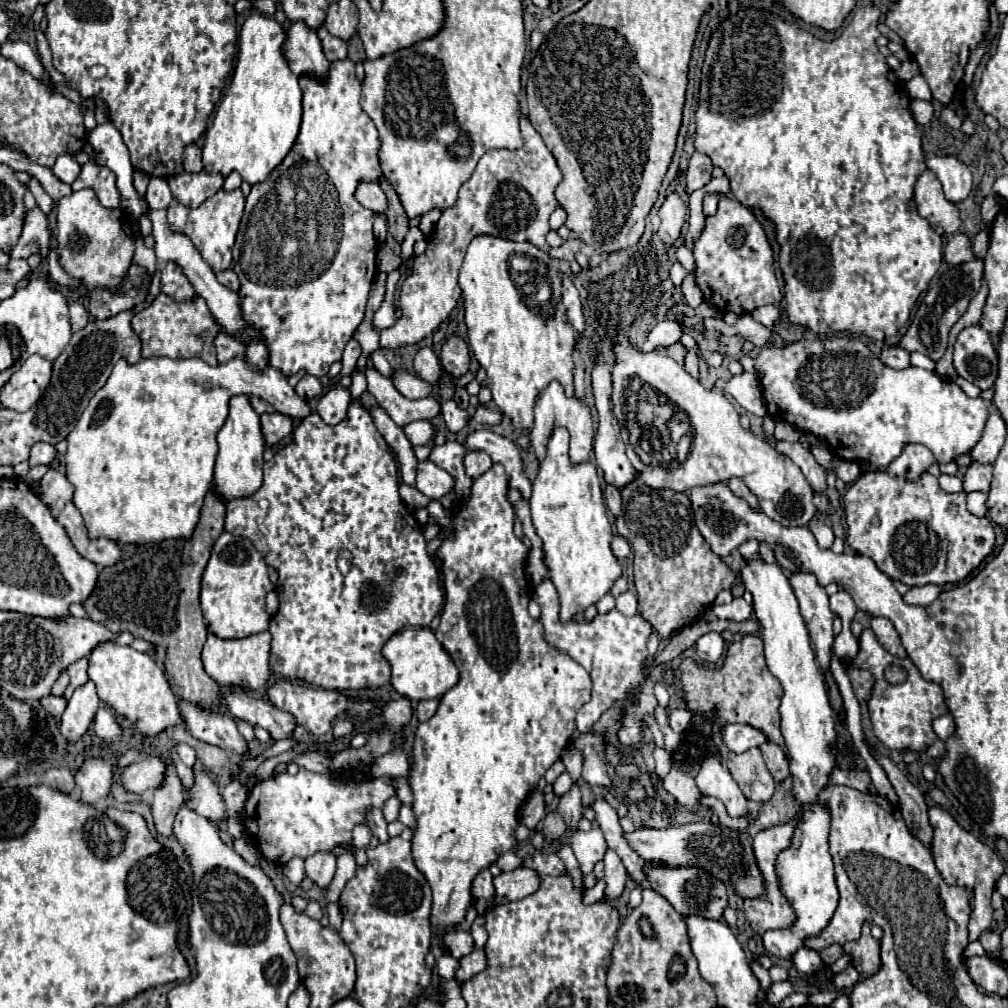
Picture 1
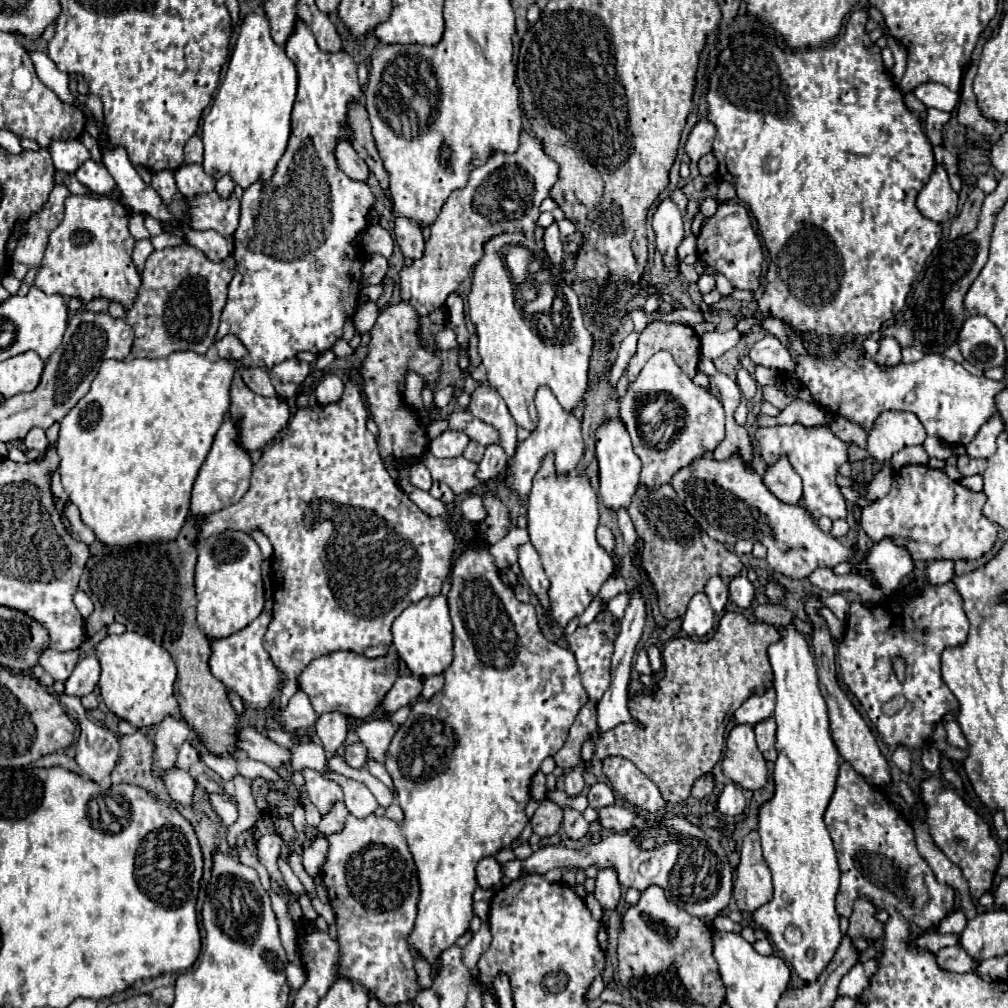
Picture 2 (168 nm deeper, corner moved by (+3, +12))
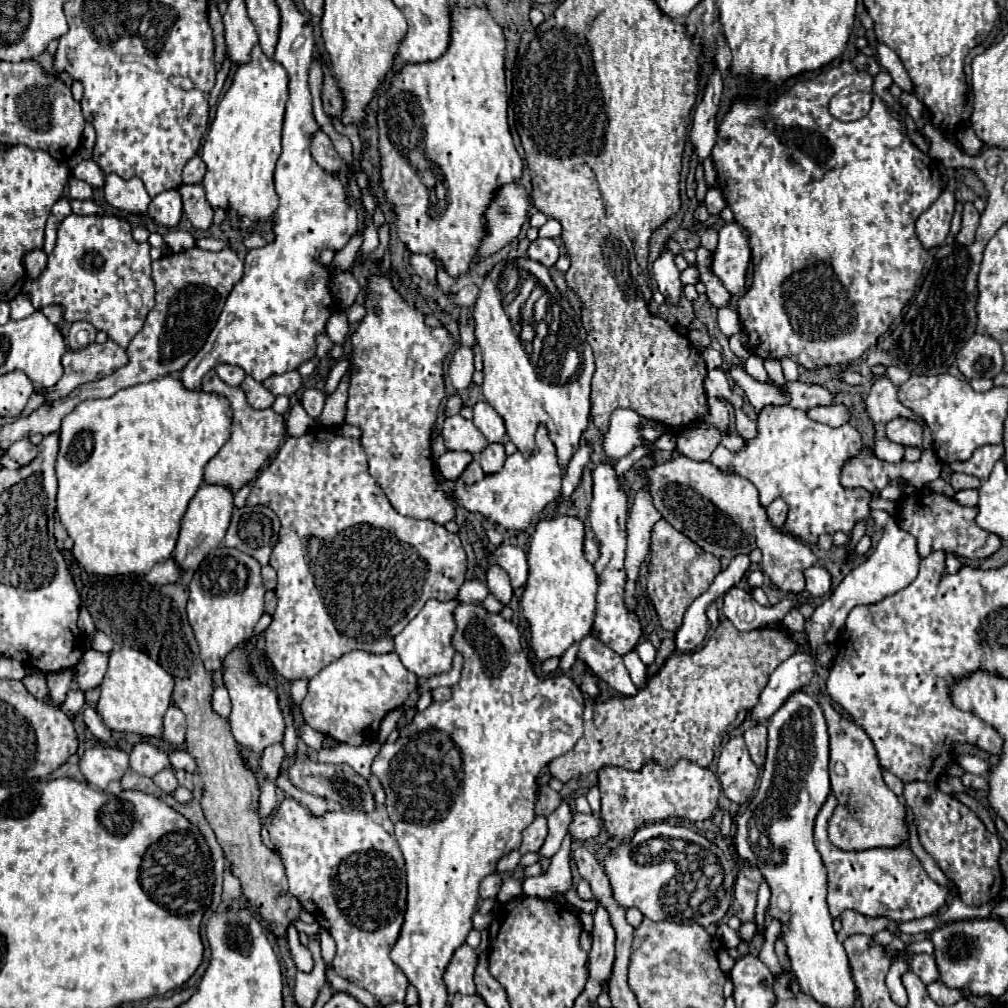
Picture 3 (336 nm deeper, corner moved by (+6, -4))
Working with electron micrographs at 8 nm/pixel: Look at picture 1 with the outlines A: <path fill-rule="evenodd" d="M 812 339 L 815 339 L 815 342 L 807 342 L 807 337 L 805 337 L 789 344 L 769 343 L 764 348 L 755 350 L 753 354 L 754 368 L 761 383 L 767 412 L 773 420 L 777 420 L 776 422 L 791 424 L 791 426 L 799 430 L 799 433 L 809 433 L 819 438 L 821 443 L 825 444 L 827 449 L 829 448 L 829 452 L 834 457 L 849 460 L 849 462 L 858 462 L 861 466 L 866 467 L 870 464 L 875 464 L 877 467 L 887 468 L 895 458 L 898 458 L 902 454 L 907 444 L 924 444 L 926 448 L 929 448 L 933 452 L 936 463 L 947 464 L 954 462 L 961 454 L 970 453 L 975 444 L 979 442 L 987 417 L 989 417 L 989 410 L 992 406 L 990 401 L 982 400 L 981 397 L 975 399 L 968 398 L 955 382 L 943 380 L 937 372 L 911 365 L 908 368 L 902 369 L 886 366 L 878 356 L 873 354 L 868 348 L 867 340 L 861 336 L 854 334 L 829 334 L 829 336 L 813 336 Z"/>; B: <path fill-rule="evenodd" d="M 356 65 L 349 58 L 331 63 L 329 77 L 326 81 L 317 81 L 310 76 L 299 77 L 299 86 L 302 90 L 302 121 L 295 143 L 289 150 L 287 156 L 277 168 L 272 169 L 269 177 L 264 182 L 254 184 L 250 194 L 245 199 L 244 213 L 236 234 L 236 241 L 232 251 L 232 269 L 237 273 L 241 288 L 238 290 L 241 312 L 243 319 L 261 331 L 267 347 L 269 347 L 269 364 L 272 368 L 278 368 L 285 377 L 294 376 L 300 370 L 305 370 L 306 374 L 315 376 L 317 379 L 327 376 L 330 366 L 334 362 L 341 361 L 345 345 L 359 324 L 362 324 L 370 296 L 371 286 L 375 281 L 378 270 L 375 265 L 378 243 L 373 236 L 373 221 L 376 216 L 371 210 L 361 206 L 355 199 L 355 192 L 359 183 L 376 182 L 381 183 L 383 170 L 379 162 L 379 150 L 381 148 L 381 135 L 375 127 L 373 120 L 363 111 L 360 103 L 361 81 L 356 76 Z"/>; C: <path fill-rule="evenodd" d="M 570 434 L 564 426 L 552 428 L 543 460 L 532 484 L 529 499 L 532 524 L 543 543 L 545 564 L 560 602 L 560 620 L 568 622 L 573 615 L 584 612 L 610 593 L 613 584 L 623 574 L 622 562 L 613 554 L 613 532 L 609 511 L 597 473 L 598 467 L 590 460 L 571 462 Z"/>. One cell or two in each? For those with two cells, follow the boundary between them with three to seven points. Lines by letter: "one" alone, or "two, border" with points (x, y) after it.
A: one
B: one
C: one

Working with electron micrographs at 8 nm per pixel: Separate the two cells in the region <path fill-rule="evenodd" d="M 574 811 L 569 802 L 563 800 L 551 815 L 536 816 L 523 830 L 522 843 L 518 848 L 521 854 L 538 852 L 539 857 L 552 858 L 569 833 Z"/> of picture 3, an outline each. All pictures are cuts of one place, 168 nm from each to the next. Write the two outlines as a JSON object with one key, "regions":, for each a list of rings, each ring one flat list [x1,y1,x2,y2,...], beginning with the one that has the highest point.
{"regions":[[[563,800,557,809,547,816,548,834,543,846,538,850,539,857,552,858,559,851,563,839,569,833,574,811,569,802]],[[536,816,530,826,527,826,527,828,523,830,522,843,518,850,520,850,522,855,527,854,527,852,538,852,541,846,543,846,547,834,547,817]]]}

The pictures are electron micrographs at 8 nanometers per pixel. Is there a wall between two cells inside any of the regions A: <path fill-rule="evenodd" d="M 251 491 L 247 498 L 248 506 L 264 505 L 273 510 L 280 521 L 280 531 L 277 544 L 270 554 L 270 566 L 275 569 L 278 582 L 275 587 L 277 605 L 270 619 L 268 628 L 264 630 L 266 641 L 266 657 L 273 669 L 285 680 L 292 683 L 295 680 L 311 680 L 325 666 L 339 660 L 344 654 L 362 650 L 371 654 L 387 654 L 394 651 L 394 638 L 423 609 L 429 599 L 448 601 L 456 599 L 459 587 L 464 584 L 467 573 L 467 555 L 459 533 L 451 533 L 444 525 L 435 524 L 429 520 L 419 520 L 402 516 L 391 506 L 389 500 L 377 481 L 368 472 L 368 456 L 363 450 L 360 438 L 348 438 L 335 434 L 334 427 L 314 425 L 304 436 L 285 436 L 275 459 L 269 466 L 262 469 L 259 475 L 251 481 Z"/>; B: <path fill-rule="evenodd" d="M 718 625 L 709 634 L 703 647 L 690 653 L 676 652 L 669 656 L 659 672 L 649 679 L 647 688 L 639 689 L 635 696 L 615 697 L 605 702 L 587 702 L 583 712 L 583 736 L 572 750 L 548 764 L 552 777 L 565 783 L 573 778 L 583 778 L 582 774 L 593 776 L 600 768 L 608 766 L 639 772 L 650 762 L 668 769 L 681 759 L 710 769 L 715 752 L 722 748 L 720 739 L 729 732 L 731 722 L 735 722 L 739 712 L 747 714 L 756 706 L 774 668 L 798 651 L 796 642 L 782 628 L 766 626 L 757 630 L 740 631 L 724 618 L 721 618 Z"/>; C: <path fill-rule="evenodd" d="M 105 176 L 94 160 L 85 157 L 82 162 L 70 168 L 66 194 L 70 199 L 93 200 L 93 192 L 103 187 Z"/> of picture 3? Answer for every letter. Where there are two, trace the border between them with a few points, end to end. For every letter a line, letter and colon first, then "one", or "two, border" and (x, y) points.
A: one
B: one
C: two, border (70, 177), (74, 176), (77, 179), (86, 181), (95, 189)

